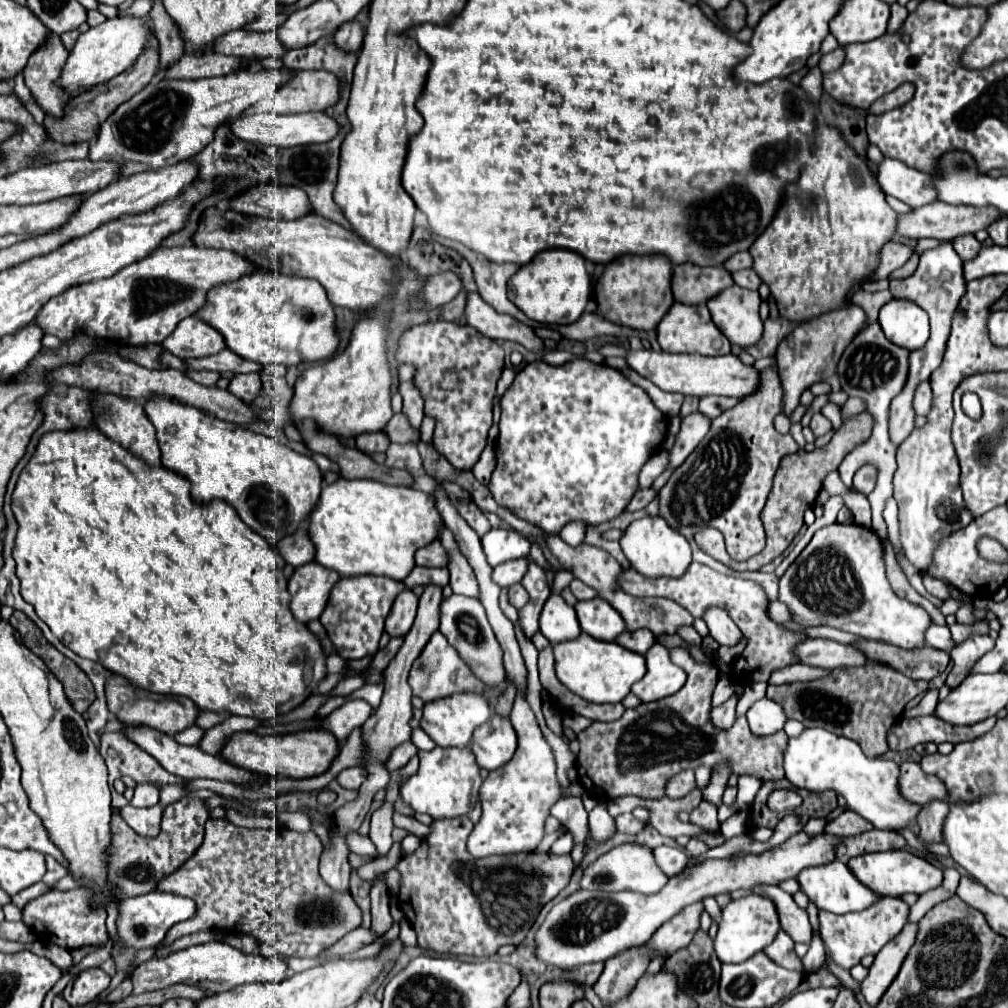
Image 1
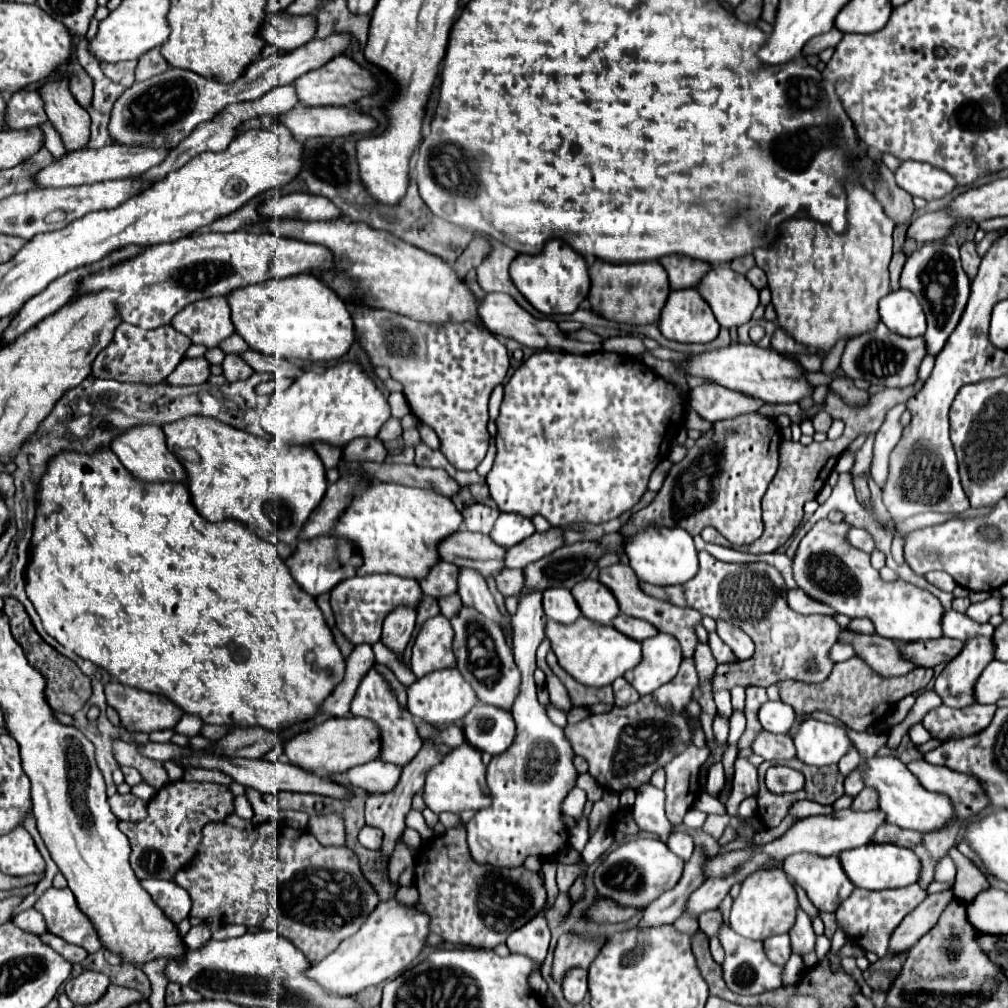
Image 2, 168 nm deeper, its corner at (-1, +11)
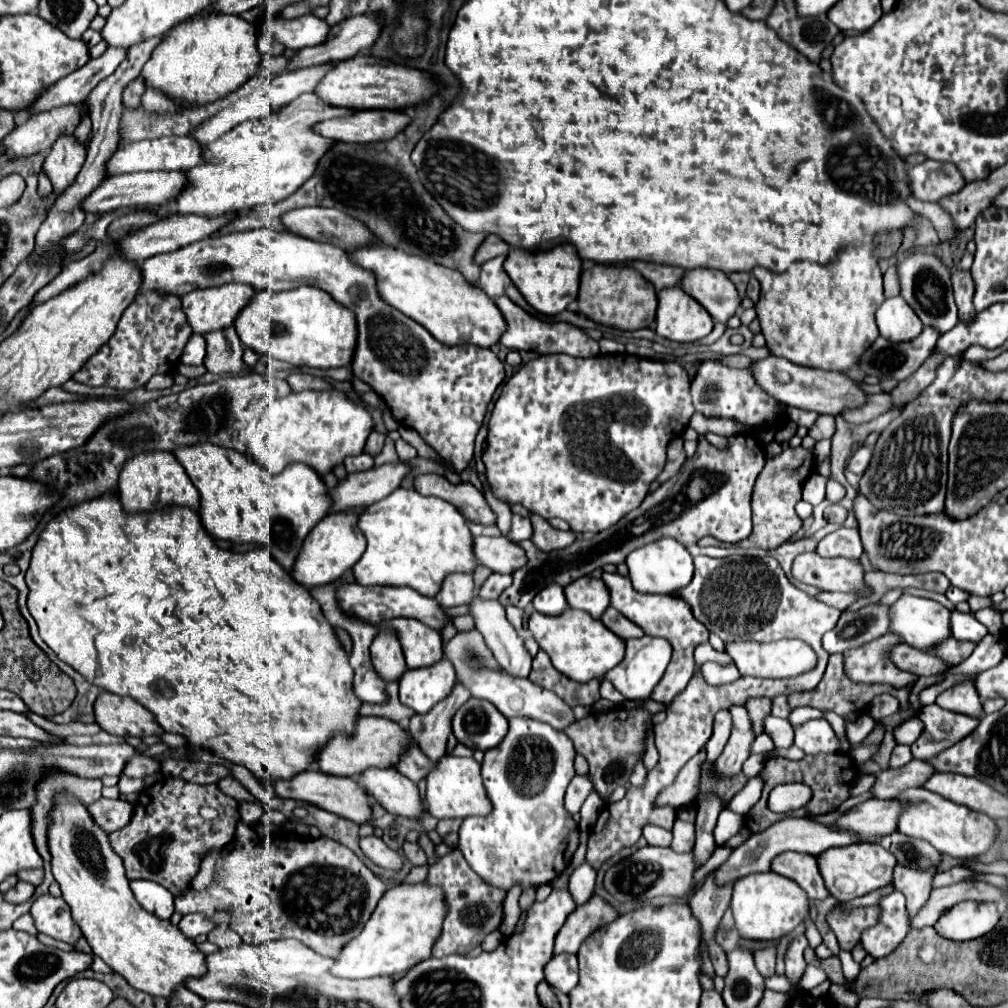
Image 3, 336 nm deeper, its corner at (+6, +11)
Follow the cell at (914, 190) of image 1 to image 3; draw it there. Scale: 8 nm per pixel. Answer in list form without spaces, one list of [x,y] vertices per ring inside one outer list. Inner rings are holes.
[[[926,159],[908,169],[908,185],[916,199],[938,201],[946,195],[960,191],[966,181],[952,163],[940,163]]]

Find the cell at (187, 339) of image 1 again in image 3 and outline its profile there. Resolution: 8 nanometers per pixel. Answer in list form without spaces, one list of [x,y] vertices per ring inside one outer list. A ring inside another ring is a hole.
[[[222,285],[212,289],[196,289],[182,297],[182,309],[194,333],[226,329],[234,323],[238,311],[248,303],[254,291],[248,285]]]

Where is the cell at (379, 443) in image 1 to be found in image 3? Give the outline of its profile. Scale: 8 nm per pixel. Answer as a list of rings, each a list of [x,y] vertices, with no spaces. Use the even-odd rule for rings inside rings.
[[[368,453],[350,455],[350,457],[344,459],[344,465],[346,465],[346,471],[348,471],[348,473],[354,473],[354,471],[366,471],[366,469],[372,469],[372,467],[374,467],[374,457],[368,455]]]

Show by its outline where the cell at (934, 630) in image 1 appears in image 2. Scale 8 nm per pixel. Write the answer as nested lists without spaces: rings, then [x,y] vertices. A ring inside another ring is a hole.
[[[947,611],[943,615],[943,635],[959,641],[967,641],[973,637],[993,637],[995,628],[991,623],[977,623],[965,613],[959,611]]]

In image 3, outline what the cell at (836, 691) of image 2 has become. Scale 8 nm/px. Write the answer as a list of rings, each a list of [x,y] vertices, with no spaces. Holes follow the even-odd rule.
[[[830,655],[830,663],[828,663],[828,667],[826,667],[826,673],[824,673],[820,685],[818,685],[812,693],[790,693],[790,695],[788,695],[788,705],[790,705],[792,709],[802,707],[802,705],[810,705],[810,707],[816,707],[816,709],[820,709],[820,711],[834,711],[834,713],[838,713],[840,717],[848,717],[848,715],[852,715],[852,713],[866,711],[866,709],[868,709],[866,705],[868,705],[876,695],[882,695],[882,693],[894,695],[894,697],[900,701],[902,709],[908,709],[908,695],[910,695],[910,689],[912,689],[912,685],[908,685],[908,687],[890,687],[890,685],[880,685],[880,683],[876,683],[876,685],[856,683],[856,681],[848,679],[848,675],[844,673],[844,657],[842,657],[842,655]]]

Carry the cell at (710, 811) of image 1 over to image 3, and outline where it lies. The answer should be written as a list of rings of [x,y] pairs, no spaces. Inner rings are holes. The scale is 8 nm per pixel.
[[[726,709],[716,713],[716,717],[714,717],[714,733],[712,733],[710,741],[706,743],[706,751],[708,751],[706,761],[714,761],[722,753],[722,749],[724,749],[728,737],[730,737],[730,729],[732,729],[730,723],[732,723],[732,719],[730,719],[730,713]]]

